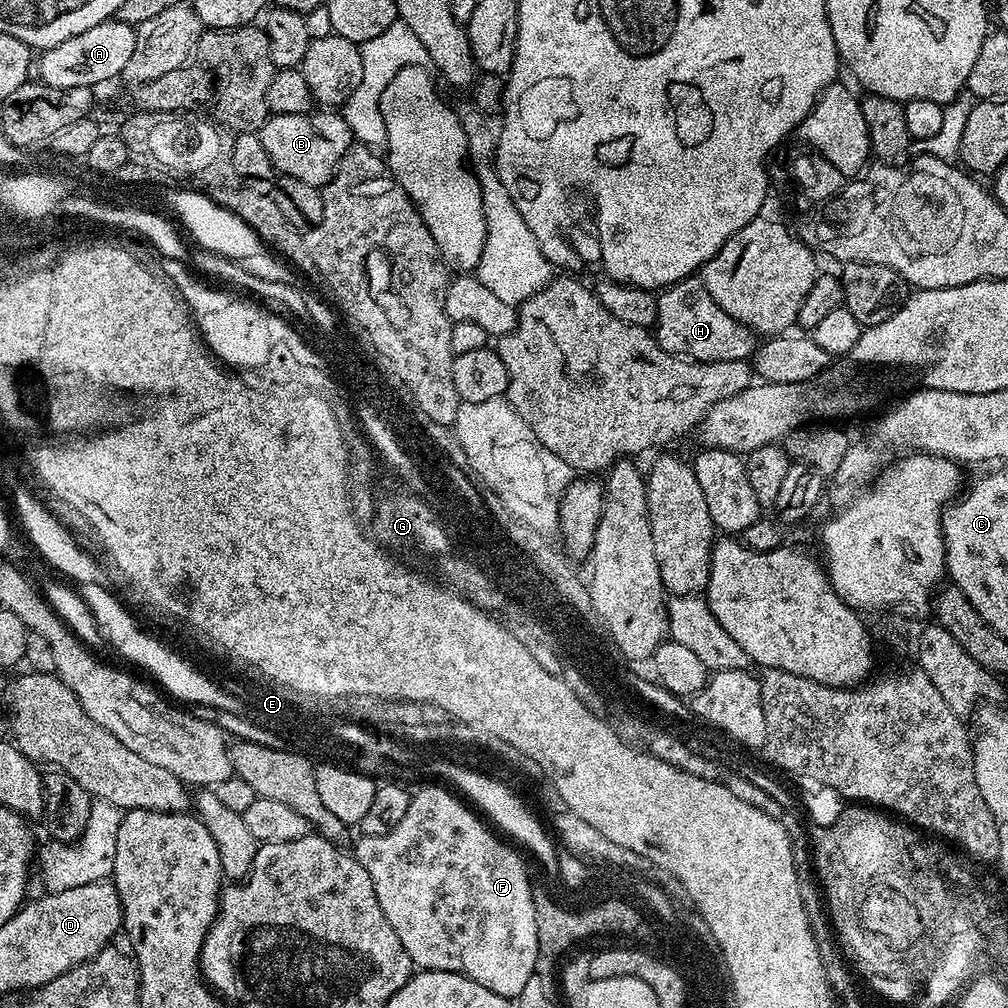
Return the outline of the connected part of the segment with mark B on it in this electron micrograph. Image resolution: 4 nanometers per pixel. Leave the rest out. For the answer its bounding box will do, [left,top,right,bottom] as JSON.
[258,110,354,189]

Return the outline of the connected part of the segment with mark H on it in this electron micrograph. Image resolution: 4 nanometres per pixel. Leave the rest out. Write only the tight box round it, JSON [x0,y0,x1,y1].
[654,278,758,364]

